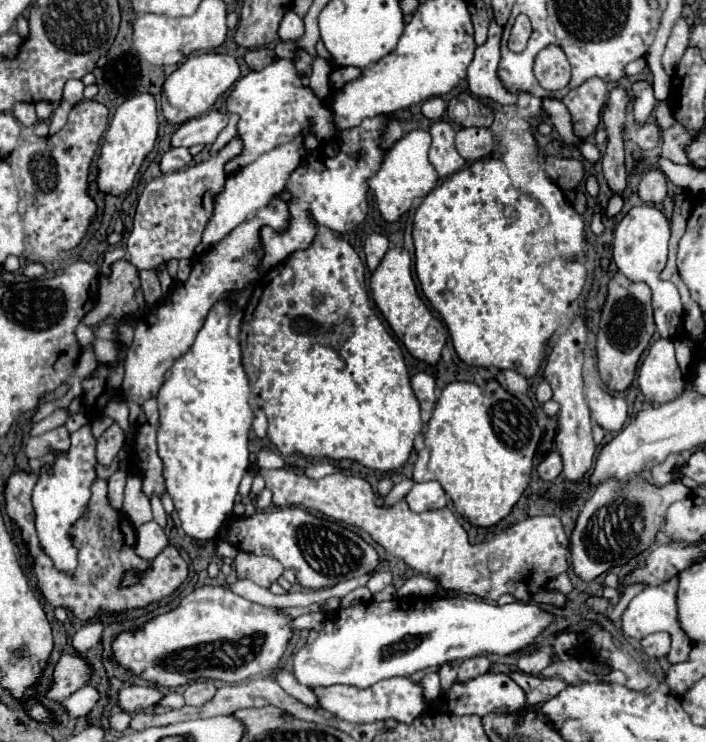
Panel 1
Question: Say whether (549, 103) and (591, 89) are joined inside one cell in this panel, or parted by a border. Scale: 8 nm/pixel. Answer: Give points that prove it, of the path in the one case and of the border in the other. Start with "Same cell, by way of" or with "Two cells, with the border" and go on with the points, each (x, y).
Two cells, with the border (562, 101), (566, 105), (568, 112), (570, 112), (570, 114), (572, 115), (574, 132), (577, 133), (577, 135), (580, 138), (583, 138), (584, 140)

